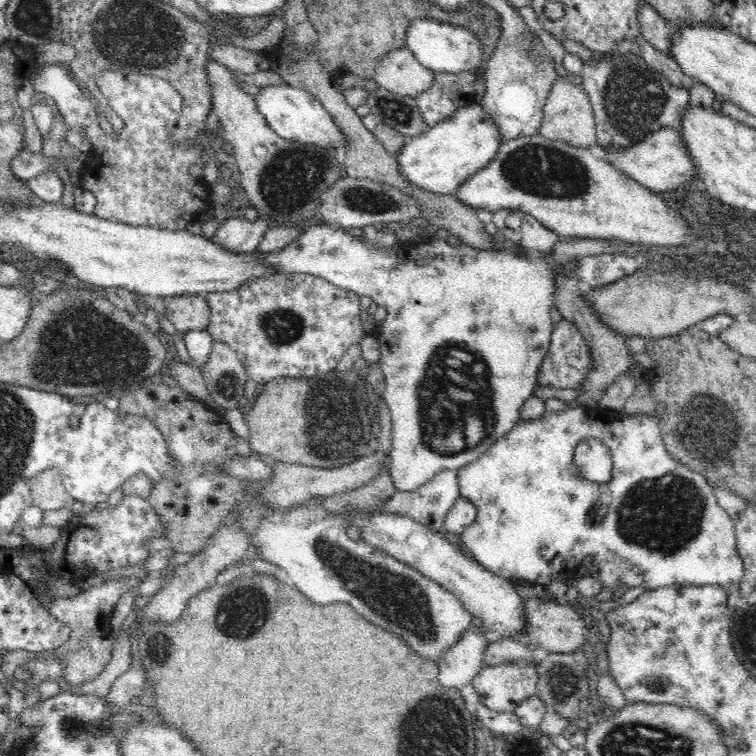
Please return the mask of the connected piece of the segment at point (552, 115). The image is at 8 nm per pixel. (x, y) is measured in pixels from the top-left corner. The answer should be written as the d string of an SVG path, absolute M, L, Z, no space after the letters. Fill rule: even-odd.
M557 77L544 105L544 116L539 135L549 140L560 141L576 148L589 149L596 146L596 121L588 93L581 87L564 78Z

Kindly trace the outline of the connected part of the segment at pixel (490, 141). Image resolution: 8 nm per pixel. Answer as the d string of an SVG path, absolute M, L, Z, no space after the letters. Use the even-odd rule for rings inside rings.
M473 102L456 110L449 119L430 127L425 134L406 137L402 150L394 157L401 175L410 184L434 194L454 195L468 177L483 169L496 156L502 142L504 139L491 116L483 109L483 104Z

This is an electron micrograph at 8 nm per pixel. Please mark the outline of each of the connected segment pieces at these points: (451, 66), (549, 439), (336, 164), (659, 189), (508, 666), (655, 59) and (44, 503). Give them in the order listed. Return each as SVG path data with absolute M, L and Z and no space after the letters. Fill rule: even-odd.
M417 19L411 23L407 29L405 47L413 52L414 57L426 69L450 75L465 71L476 74L484 56L482 42L472 30L431 19Z
M602 406L597 408L569 408L556 412L546 411L540 418L516 423L510 432L499 438L479 459L473 463L457 469L458 483L460 483L460 497L468 500L476 506L478 514L475 521L464 529L460 535L462 543L470 549L474 560L486 570L497 574L509 581L516 582L522 580L532 584L549 585L556 580L569 579L570 573L578 567L582 558L592 556L593 564L591 575L597 578L606 588L636 588L642 586L647 591L656 590L664 586L723 586L727 590L727 605L735 609L741 600L740 580L744 574L744 565L741 556L738 554L736 545L736 534L733 519L720 507L717 497L713 492L714 488L708 483L702 474L690 470L683 463L676 461L673 455L666 450L659 427L659 417L653 415L630 414L628 411L618 412L604 409ZM595 438L608 446L613 458L613 478L606 484L592 484L582 478L574 462L574 450L580 442Z
M212 60L208 62L206 71L213 112L220 118L219 122L226 140L234 150L233 157L241 172L241 185L244 187L245 196L250 206L259 213L259 218L269 222L270 226L301 226L304 230L319 221L320 196L344 175L343 154L337 148L323 148L312 144L302 145L300 142L290 142L278 137L271 130L266 119L258 112L255 96L240 89L240 83L236 83L232 70Z
M666 127L648 134L642 142L638 142L634 146L628 146L628 148L610 148L610 150L605 150L605 160L608 160L612 166L619 168L624 174L627 174L642 186L664 196L678 194L683 186L694 177L700 181L699 176L697 176L697 168L692 162L690 155L688 147L684 145L680 129L674 127Z
M532 660L485 666L472 683L479 702L494 712L510 712L525 698L539 696L537 665Z
M642 35L636 36L633 42L640 47L642 59L660 75L668 78L668 81L676 87L682 87L689 91L689 88L698 83L696 79L686 75L686 72L682 71L682 67L678 67L671 57L664 53L660 53L658 49L651 46Z
M54 467L43 470L32 479L30 489L33 506L42 509L42 512L65 508L70 500L60 471Z

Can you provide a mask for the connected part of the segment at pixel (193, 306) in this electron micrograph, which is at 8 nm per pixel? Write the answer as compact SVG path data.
M185 294L174 297L170 304L166 304L165 316L172 322L180 334L190 330L206 329L210 322L210 307L204 296Z

